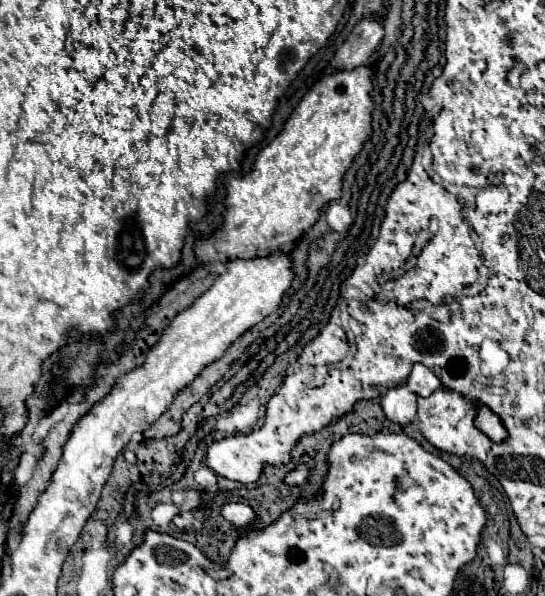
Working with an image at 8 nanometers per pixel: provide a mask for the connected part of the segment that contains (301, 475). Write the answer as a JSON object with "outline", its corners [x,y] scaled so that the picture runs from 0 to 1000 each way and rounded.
{"outline":[[[560,763],[560,767],[552,770],[549,784],[545,784],[545,787],[538,787],[538,790],[523,800],[523,810],[527,810],[527,814],[552,814],[552,810],[560,810],[560,807],[563,807],[563,794],[567,794],[571,780],[574,780],[574,770]]]}

